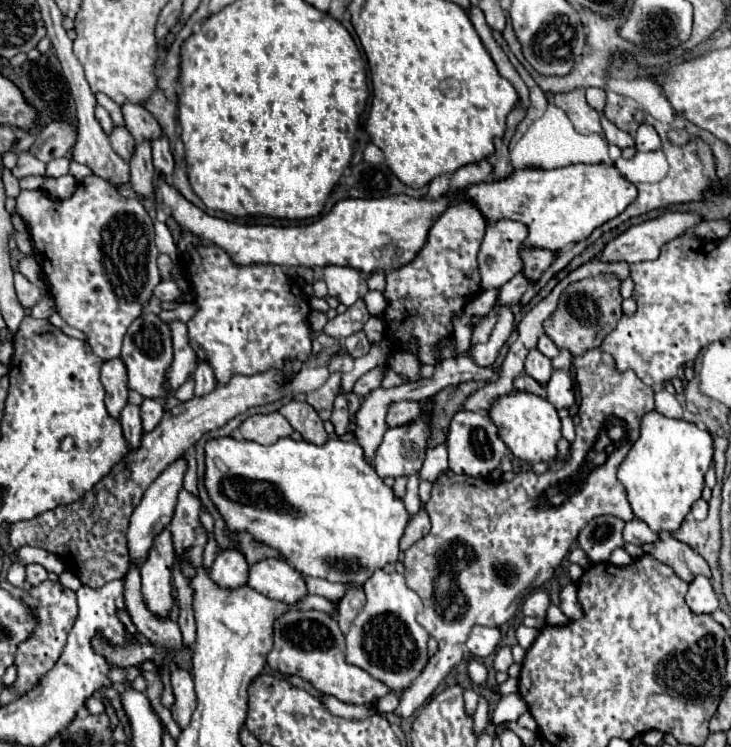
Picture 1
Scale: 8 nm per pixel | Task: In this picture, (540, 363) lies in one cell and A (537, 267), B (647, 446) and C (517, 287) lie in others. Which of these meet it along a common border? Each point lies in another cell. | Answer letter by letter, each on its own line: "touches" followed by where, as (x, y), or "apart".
A: apart
B: apart
C: apart

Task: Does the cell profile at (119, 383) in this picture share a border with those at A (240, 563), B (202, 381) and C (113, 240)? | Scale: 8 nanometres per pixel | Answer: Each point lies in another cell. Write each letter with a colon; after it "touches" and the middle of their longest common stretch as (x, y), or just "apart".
A: apart
B: apart
C: touches (111, 358)

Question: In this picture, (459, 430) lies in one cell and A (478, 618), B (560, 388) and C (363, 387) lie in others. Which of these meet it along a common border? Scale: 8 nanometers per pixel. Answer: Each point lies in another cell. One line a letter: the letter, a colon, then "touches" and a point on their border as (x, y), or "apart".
A: touches (467, 474)
B: apart
C: apart

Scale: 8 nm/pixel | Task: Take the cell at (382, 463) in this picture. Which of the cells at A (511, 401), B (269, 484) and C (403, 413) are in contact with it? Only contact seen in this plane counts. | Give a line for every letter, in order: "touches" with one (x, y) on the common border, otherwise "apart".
A: apart
B: touches (375, 470)
C: touches (398, 426)

